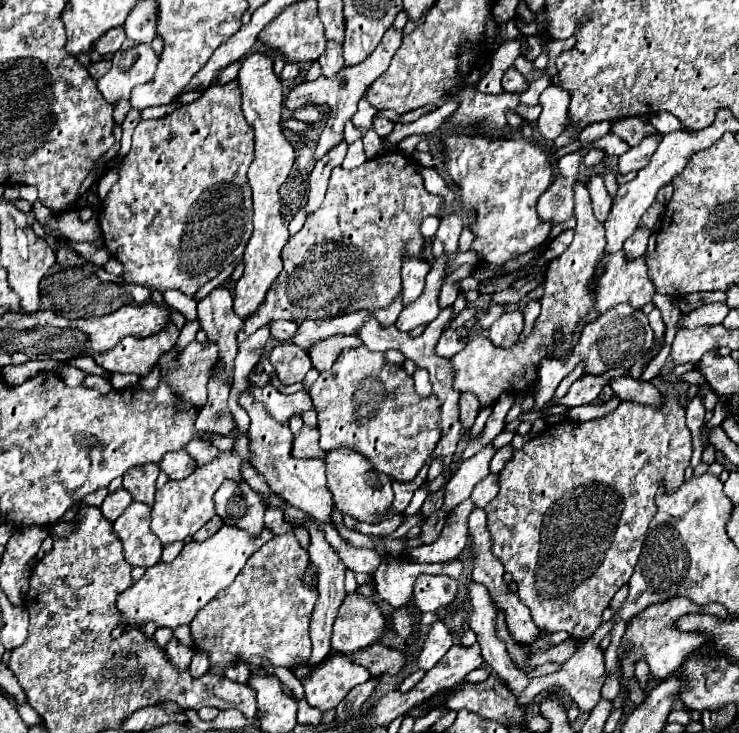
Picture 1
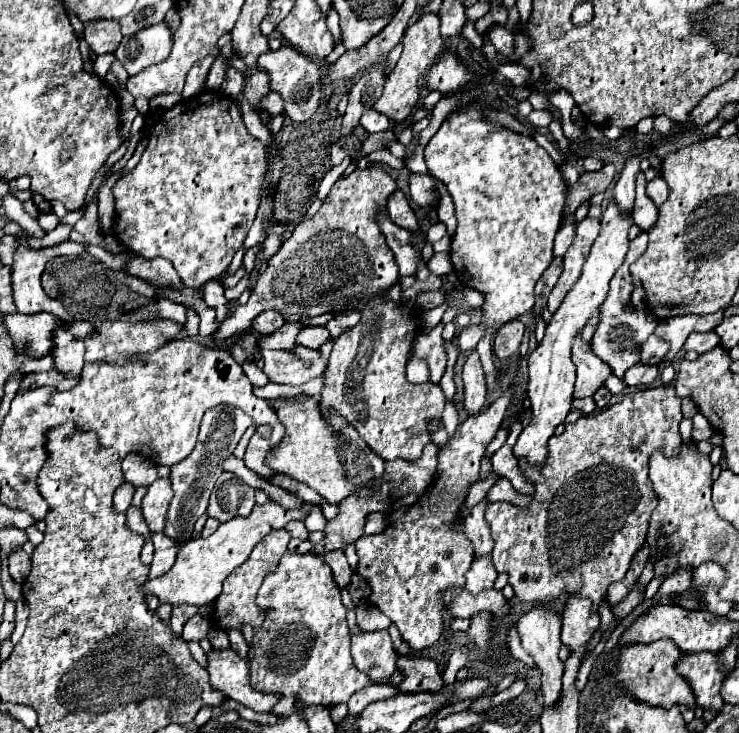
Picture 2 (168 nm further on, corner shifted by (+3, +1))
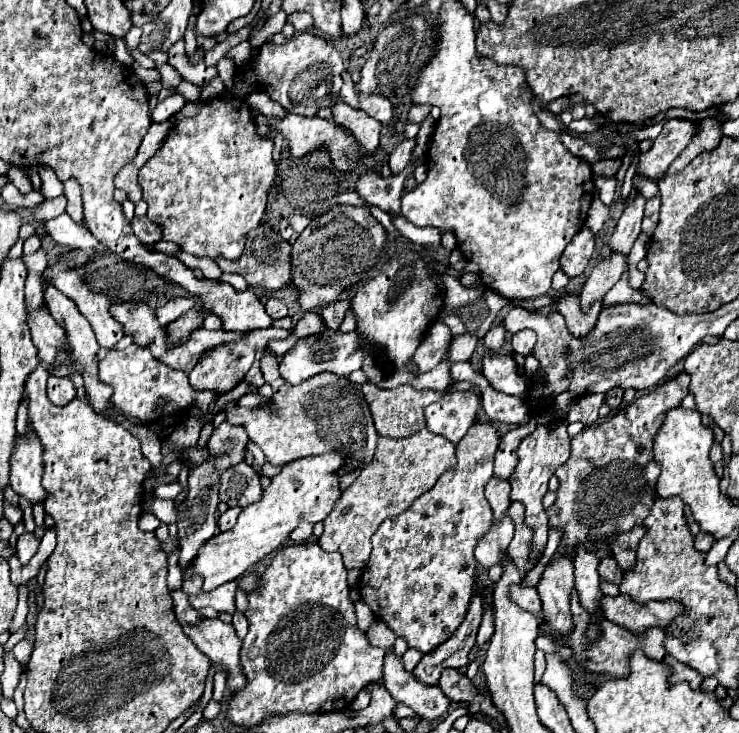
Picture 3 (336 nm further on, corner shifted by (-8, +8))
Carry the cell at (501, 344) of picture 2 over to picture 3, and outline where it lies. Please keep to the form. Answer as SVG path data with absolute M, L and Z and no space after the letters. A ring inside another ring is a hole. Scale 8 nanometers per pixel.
M521 330L521 332L515 332L513 338L511 338L511 346L513 346L513 352L517 354L531 354L533 346L535 346L535 332L533 330Z

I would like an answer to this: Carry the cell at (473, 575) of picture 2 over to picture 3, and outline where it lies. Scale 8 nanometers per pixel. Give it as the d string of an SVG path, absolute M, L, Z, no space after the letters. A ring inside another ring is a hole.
M509 516L503 518L501 524L493 524L493 528L479 540L475 548L475 558L483 570L489 570L495 564L501 564L503 552L507 550L509 542L513 540L513 524Z

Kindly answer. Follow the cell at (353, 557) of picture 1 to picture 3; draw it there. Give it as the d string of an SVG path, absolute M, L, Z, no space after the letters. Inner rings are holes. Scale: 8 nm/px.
M303 522L303 524L299 524L299 528L295 528L291 532L291 540L293 542L305 542L305 540L311 538L311 534L313 534L313 524L311 522Z

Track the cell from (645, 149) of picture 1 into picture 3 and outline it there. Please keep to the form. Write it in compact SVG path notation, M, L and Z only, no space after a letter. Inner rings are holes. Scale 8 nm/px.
M637 194L623 210L619 224L611 236L611 248L615 248L615 252L625 252L629 254L635 238L641 232L641 220L643 220L643 210L645 210L645 196Z

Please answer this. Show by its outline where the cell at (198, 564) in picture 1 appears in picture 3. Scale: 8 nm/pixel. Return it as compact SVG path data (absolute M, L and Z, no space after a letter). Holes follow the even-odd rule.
M327 452L319 456L307 456L297 462L285 464L283 470L271 480L271 484L263 490L263 498L251 506L247 506L239 518L235 528L227 532L219 532L217 536L209 538L191 560L191 564L183 570L187 576L201 576L203 578L203 592L211 592L213 588L237 580L245 574L255 562L263 556L271 554L279 548L291 534L291 530L301 522L307 520L311 524L323 522L325 516L339 500L339 476L337 470L343 464L343 458L337 452Z

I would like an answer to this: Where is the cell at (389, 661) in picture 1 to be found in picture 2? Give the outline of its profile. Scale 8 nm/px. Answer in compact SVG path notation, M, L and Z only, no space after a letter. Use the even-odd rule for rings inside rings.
M398 657L398 669L406 675L402 681L402 693L440 691L444 687L438 663L422 657Z

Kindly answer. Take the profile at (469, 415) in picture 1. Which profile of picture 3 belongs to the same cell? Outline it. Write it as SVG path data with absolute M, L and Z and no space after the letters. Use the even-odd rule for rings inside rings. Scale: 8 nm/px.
M495 322L495 324L489 328L489 332L485 334L485 338L483 338L483 344L485 344L485 348L487 348L489 354L497 354L497 352L501 350L501 346L503 346L503 336L505 336L503 328L499 328L499 324Z

